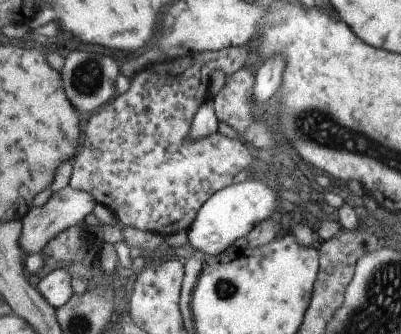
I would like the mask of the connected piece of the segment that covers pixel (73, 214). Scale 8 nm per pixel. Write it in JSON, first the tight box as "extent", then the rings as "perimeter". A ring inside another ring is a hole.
{"extent":[21,185,98,254],"perimeter":[[[71,185],[66,186],[63,192],[54,193],[44,207],[35,207],[23,220],[24,233],[21,237],[23,250],[31,254],[43,252],[62,232],[85,223],[86,218],[96,210],[98,203],[90,192],[73,188]]]}

